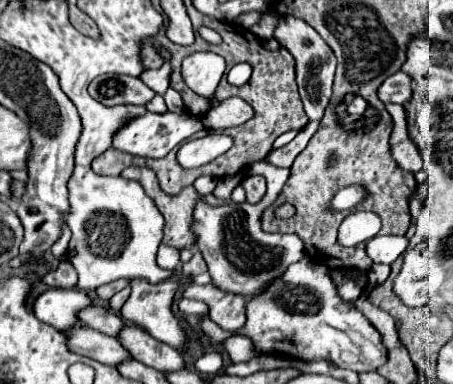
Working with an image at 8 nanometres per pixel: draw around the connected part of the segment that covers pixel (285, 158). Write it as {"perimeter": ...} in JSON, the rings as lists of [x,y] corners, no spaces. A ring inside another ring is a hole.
{"perimeter":[[[269,152],[269,156],[265,158],[269,164],[277,166],[277,168],[289,168],[291,162],[297,158],[299,152]]]}

